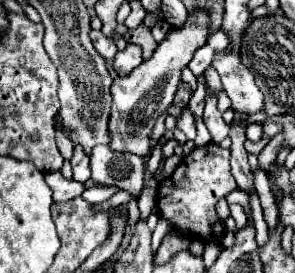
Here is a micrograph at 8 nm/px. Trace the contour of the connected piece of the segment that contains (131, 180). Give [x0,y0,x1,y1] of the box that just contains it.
[90,145,146,199]

